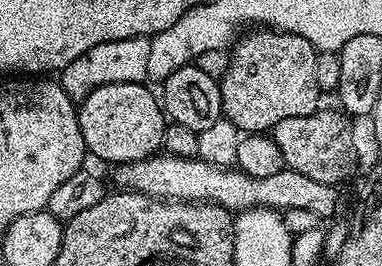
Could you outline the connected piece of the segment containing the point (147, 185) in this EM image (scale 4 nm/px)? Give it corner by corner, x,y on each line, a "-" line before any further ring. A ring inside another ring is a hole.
156,155
114,166
113,172
120,190
144,193
158,197
161,201
197,201
220,205
232,211
257,208
280,211
308,209
319,217
331,217
339,209
336,186
317,183
317,179
309,179
309,175
301,175
301,171
286,167
268,178
254,178
238,167
210,165
194,157

